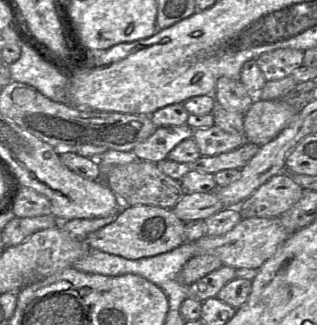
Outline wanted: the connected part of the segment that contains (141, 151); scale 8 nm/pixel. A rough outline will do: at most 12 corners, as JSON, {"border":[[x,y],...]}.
{"border":[[188,124],[160,126],[132,150],[140,160],[158,163],[183,140]]}

